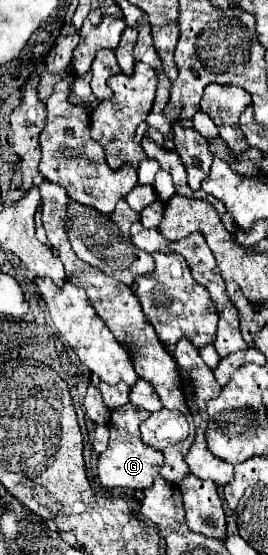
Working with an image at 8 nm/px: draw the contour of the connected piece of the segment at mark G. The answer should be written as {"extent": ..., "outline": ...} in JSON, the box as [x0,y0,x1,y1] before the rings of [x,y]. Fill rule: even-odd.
{"extent":[97,403,163,489],"outline":[[[127,403],[125,407],[119,407],[111,411],[111,439],[107,451],[99,455],[97,465],[97,479],[103,487],[127,487],[127,489],[147,489],[153,485],[153,479],[159,475],[159,469],[163,467],[163,453],[155,451],[153,447],[147,447],[141,441],[139,425],[150,416],[150,412],[135,407],[133,403]]]}

